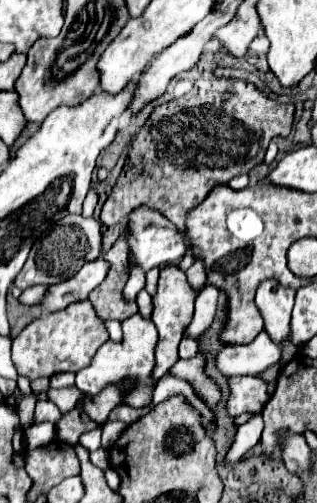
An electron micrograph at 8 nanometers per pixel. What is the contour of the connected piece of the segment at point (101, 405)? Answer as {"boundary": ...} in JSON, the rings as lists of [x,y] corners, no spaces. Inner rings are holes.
{"boundary":[[[126,381],[124,387],[106,387],[100,395],[96,397],[86,397],[84,401],[84,413],[90,415],[92,421],[96,423],[104,423],[108,419],[108,413],[120,405],[120,397],[122,397],[122,389],[130,389],[132,387],[132,381]]]}

